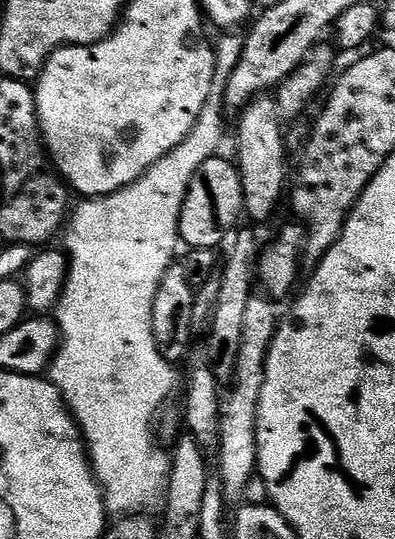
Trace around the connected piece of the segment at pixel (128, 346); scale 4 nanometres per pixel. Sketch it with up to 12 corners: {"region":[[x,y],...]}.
{"region":[[244,38],[214,46],[190,132],[81,201],[46,370],[107,513],[143,511],[170,458],[176,374],[154,340],[188,184],[224,138]]}

